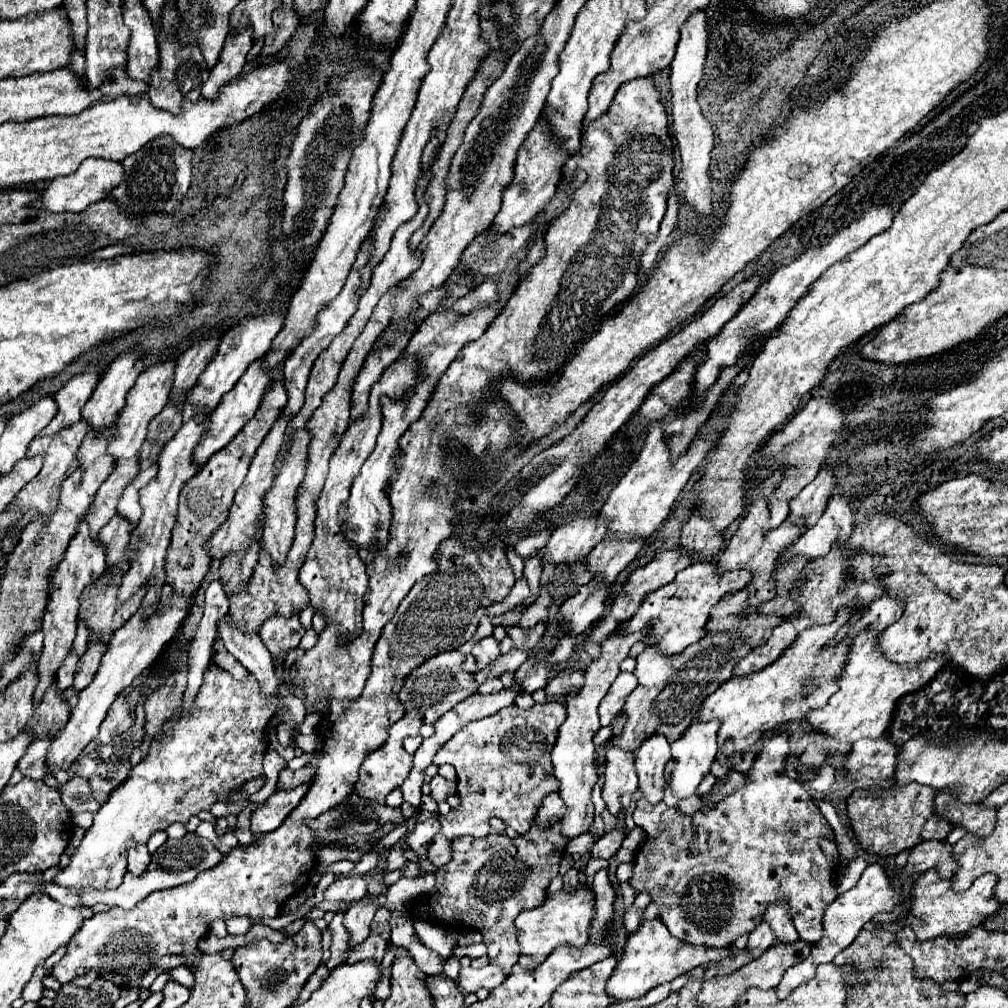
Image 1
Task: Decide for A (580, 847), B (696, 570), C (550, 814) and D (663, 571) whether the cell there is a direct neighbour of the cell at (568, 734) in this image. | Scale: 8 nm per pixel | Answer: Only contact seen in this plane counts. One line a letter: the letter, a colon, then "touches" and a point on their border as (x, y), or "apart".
A: touches (578, 835)
B: touches (630, 631)
C: touches (564, 803)
D: touches (611, 632)

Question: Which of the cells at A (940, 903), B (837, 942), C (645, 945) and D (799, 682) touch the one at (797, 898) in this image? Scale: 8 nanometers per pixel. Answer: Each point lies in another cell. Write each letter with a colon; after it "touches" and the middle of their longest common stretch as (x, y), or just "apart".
A: apart
B: touches (822, 921)
C: touches (686, 940)
D: touches (764, 734)

